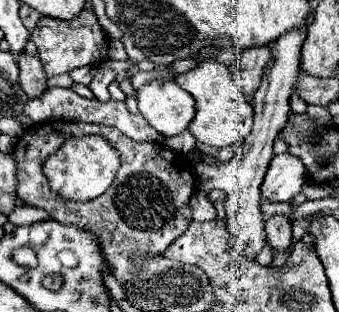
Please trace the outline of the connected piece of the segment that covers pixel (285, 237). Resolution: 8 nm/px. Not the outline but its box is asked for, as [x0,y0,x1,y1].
[265,216,293,256]

